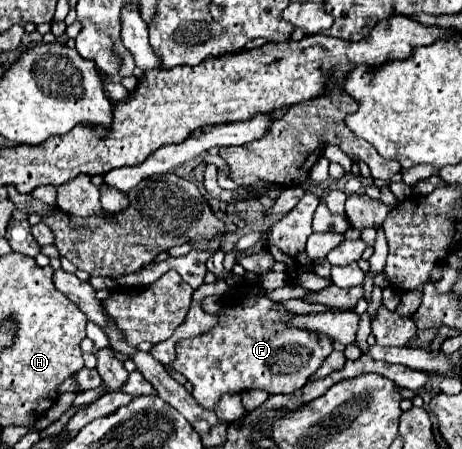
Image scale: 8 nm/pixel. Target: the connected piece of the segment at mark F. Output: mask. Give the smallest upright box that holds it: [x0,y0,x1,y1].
[172,285,332,409]

